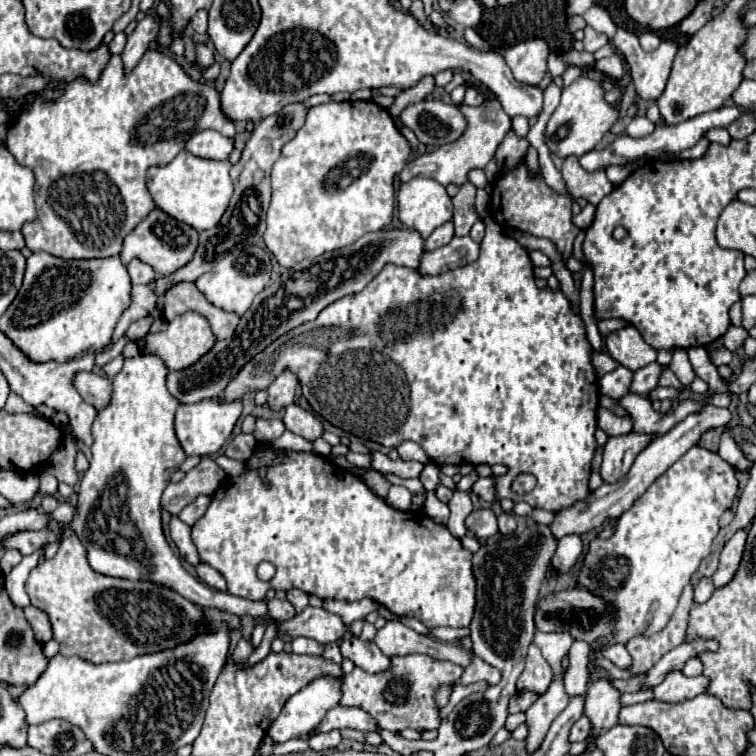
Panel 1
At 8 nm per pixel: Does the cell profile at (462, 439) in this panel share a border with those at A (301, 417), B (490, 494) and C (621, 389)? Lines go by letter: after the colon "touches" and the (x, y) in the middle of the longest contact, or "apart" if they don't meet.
A: touches (317, 414)
B: touches (496, 489)
C: touches (598, 385)

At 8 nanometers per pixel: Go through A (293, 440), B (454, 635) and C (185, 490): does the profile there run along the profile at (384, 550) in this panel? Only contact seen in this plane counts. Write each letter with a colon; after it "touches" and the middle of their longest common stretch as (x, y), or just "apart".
A: touches (294, 449)
B: touches (449, 626)
C: touches (218, 485)

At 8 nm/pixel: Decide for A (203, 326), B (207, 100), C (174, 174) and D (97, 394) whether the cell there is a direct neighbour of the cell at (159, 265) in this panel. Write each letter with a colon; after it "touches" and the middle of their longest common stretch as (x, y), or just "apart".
A: apart
B: touches (134, 229)
C: touches (178, 220)
D: apart

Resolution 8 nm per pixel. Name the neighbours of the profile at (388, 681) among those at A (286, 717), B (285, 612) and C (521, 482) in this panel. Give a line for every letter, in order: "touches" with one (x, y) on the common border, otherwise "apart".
A: touches (341, 688)
B: apart
C: apart

